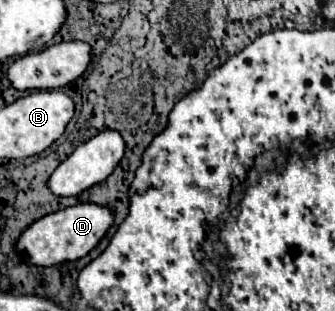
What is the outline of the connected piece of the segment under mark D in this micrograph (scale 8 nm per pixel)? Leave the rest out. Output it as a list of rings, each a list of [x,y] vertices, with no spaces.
[[[84,202],[78,206],[70,206],[64,210],[58,210],[54,214],[48,214],[40,220],[36,220],[18,240],[16,250],[30,260],[34,266],[54,266],[62,262],[72,262],[78,258],[84,258],[92,248],[98,246],[98,242],[106,236],[108,228],[114,222],[112,208]]]

